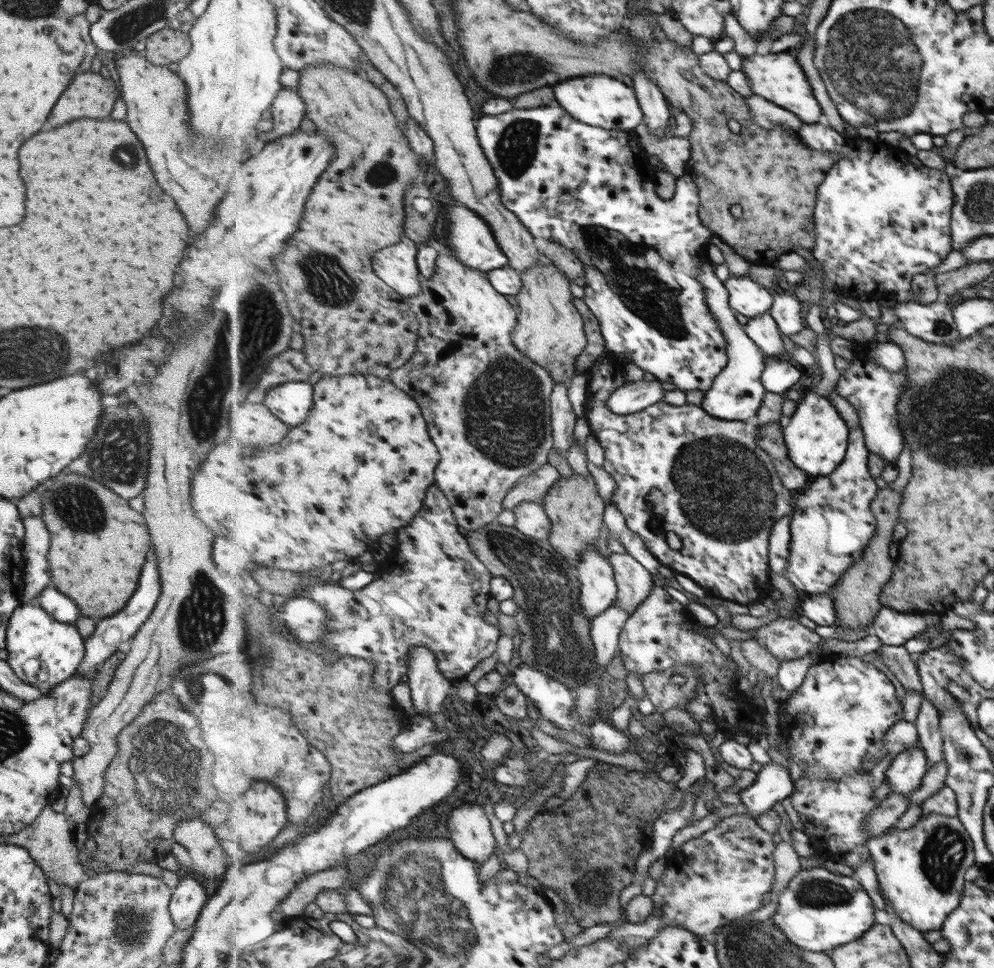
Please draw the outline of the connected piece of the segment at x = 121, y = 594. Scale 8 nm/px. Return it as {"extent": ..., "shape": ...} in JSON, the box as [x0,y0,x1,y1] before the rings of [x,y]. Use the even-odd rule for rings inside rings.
{"extent":[40,471,150,621],"shape":[[[62,471],[43,485],[47,487],[41,494],[40,517],[52,536],[48,564],[54,586],[72,598],[80,610],[86,610],[82,616],[92,616],[96,621],[104,616],[110,618],[110,614],[126,606],[138,588],[140,570],[150,550],[144,516],[132,510],[126,499],[111,488],[78,473]],[[64,530],[82,536],[62,536]]]}

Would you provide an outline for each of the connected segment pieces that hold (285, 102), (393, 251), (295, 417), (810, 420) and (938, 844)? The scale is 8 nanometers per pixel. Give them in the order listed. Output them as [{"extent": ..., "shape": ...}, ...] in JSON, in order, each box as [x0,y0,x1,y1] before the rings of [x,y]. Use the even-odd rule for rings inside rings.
[{"extent":[261,88,309,144],"shape":[[[285,88],[280,91],[273,106],[274,129],[263,132],[261,138],[267,144],[283,136],[295,135],[306,116],[309,117],[307,101],[299,91]]]},{"extent":[374,237,424,297],"shape":[[[410,237],[374,255],[374,268],[392,288],[407,297],[424,292],[423,277],[419,265],[420,245]]]},{"extent":[262,381,315,426],"shape":[[[294,381],[271,388],[262,400],[286,424],[300,426],[307,421],[315,405],[315,385]]]},{"extent":[785,391,851,479],"shape":[[[810,391],[799,403],[794,420],[785,427],[786,440],[794,462],[813,479],[828,476],[847,459],[851,444],[851,425],[832,400]]]},{"extent":[868,813,975,933],"shape":[[[932,813],[918,819],[910,828],[894,827],[882,836],[872,837],[868,842],[868,848],[872,851],[882,892],[893,902],[901,919],[921,933],[940,930],[945,923],[944,920],[947,920],[946,916],[950,916],[962,902],[963,888],[966,886],[964,872],[975,864],[974,841],[963,821],[958,816]]]}]

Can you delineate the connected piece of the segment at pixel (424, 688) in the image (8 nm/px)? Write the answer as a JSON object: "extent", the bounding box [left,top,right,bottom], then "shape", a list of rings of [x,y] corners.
{"extent":[410,646,456,716],"shape":[[[417,646],[410,656],[410,681],[413,688],[415,715],[432,716],[444,711],[444,702],[456,688],[440,669],[436,653],[427,646]]]}

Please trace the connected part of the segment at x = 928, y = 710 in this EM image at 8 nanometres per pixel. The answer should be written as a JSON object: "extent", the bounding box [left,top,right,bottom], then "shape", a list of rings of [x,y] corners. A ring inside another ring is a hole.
{"extent":[913,696,944,768],"shape":[[[923,696],[919,713],[913,723],[918,729],[919,742],[927,756],[928,768],[935,768],[936,763],[944,759],[939,715],[935,704],[928,697]]]}

